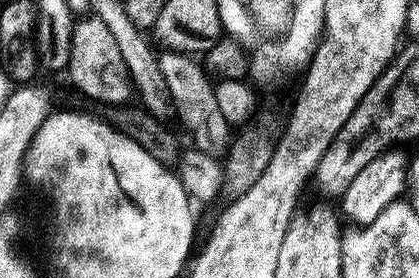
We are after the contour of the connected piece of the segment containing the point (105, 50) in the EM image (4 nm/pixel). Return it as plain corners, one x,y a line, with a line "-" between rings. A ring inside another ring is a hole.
95,17
77,18
72,29
70,57
66,64
66,75
88,99
97,99
100,103
127,104
127,99
134,95
132,81
128,77
126,61
114,41
114,33
102,21

